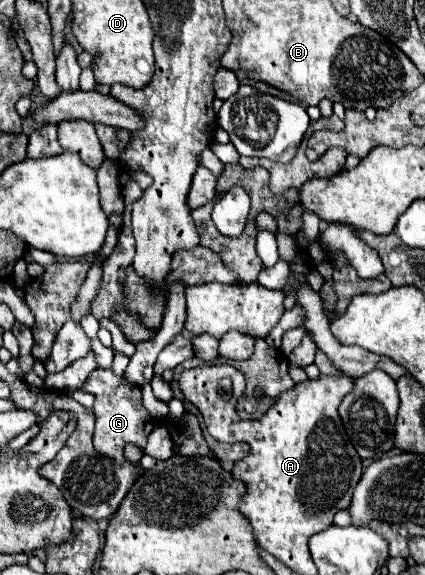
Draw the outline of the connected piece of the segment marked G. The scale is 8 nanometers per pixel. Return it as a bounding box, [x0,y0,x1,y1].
[83,370,153,464]

